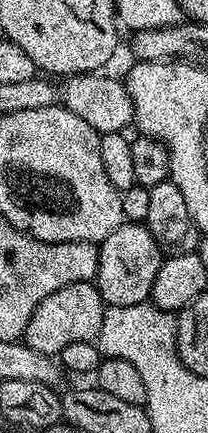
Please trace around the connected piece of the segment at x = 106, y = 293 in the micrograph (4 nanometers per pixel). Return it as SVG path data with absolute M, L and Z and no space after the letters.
M125 223L119 225L106 239L99 242L98 271L95 286L100 290L105 306L130 307L145 304L151 298L154 287L154 275L162 254L154 235L150 235L148 226L143 223Z

